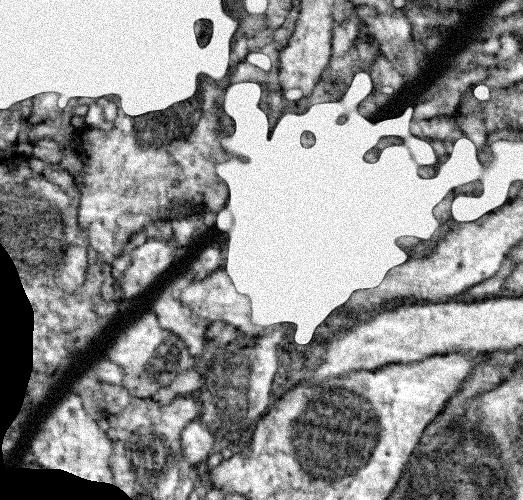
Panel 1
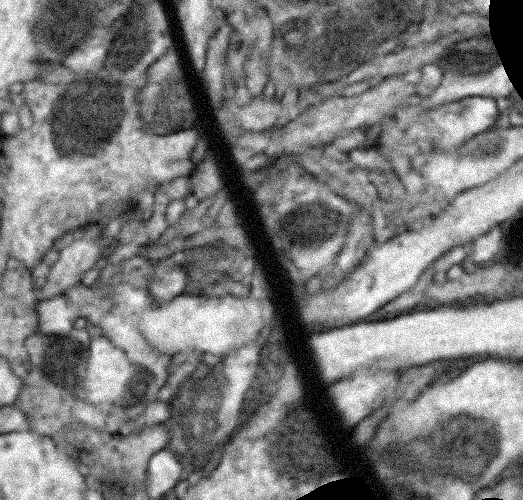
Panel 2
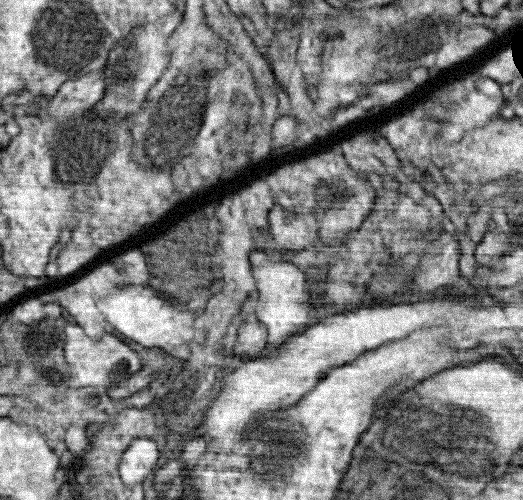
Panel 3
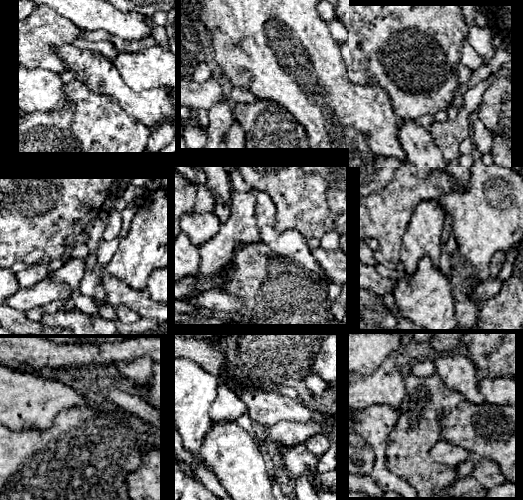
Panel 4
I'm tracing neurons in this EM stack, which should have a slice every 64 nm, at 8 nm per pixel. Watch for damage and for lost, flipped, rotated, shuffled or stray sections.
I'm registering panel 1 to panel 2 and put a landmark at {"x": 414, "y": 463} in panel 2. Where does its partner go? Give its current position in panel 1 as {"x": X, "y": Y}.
{"x": 495, "y": 447}

